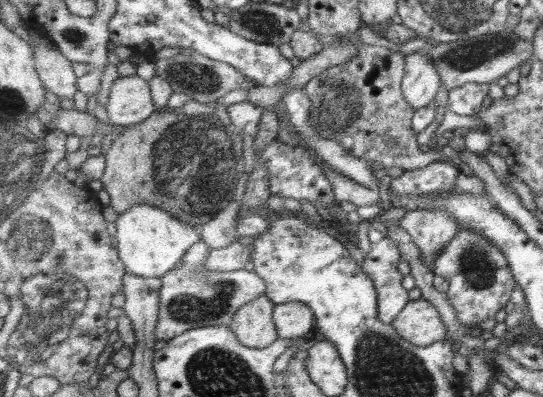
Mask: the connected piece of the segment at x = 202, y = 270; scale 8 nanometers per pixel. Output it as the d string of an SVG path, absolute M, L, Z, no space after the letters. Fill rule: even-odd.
M203 240L198 242L186 258L163 277L165 288L161 290L161 319L156 328L158 340L168 342L194 328L205 328L207 325L230 327L235 315L246 304L267 295L270 290L267 281L256 270L210 271L206 262L211 249Z

